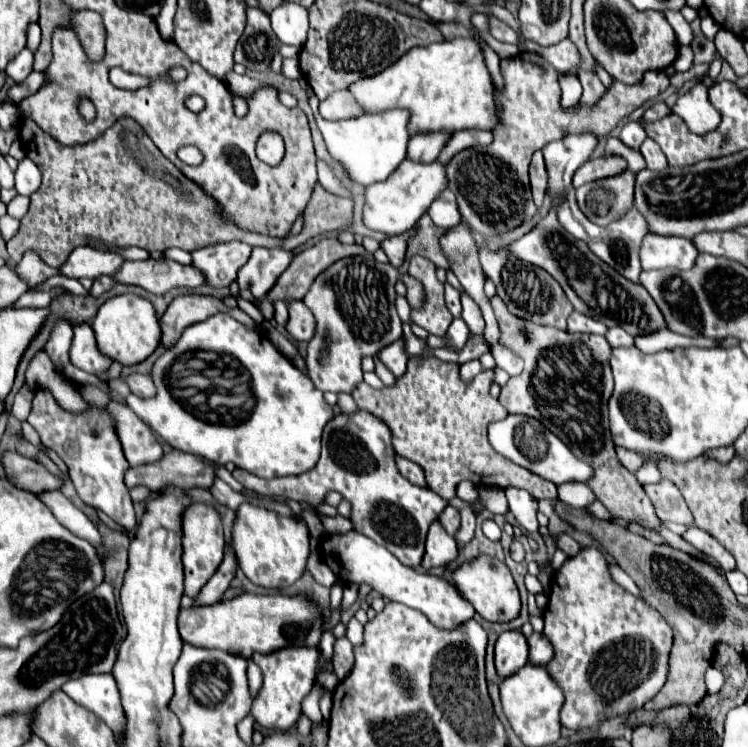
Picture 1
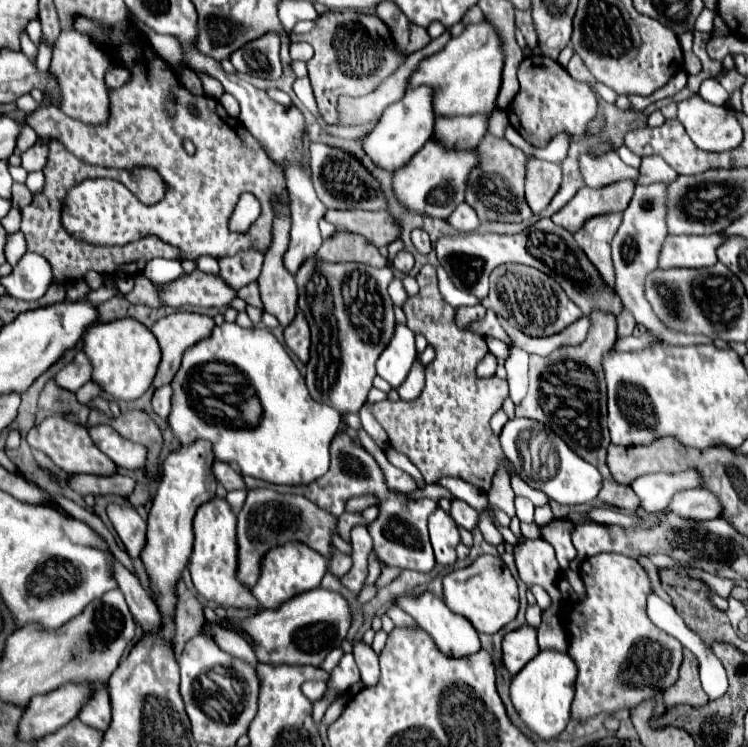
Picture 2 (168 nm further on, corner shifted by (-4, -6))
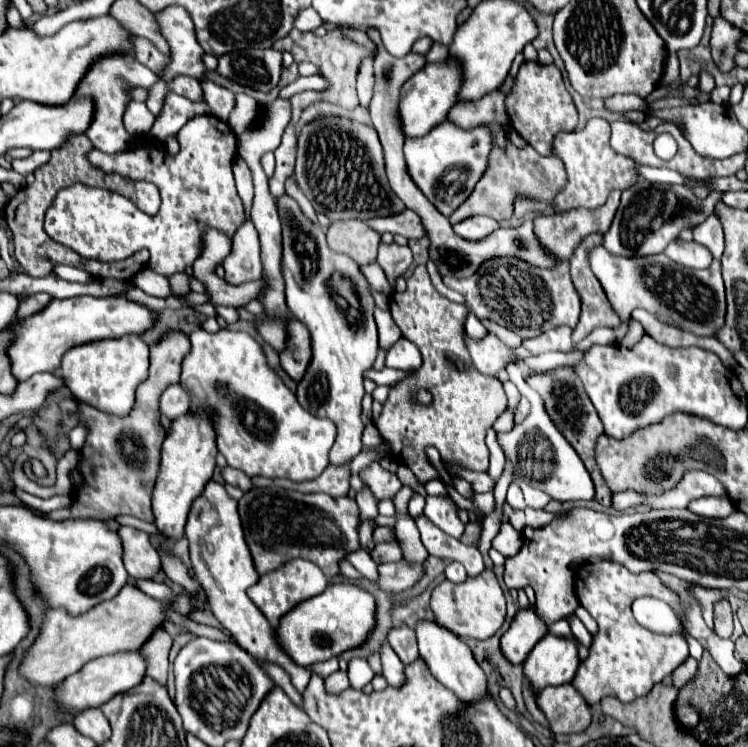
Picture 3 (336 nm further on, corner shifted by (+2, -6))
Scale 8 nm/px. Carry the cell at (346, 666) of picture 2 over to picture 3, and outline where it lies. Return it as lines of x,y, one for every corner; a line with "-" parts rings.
338,670
334,674
330,674
326,680
324,680
324,686
330,694
340,694
344,690
350,688
350,682
348,682
348,674
344,670

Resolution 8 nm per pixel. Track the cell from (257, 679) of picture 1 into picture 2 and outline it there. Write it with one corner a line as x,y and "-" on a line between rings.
206,622
206,624
208,624
208,630
210,630
214,642
216,642
222,650
226,650
228,654
232,654
232,656
236,656
236,658
240,658
240,660
258,664
258,658
256,658
252,646
250,646
246,640
242,640
240,636
236,636
234,632
230,632
230,630
222,628
222,626
216,626
216,624
212,624
212,622

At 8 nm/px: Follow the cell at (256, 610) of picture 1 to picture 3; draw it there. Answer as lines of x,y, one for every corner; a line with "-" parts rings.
330,584
322,594
300,602
294,606
294,610
284,614
280,624
274,628
274,634
282,650
298,666
310,666
314,662
340,656
348,648
360,646
366,640
368,632
374,628
374,622
372,594
350,584

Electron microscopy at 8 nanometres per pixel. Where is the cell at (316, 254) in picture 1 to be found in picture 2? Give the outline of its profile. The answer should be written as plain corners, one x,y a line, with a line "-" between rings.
336,232
332,238
324,240
318,258
328,262
362,262
376,268
388,266
388,258
382,256
372,242
350,232

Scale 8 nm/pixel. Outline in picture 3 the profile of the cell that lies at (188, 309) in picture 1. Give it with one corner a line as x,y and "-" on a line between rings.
168,330
160,342
150,346
150,376
138,386
136,390
136,404
130,410
128,416
114,416
102,410
96,410
88,404
80,404
82,416
80,420
88,424
90,432
86,436
86,442
82,446
82,468
80,472
84,474
84,488
74,494
74,504
70,508
64,510
54,510
54,512
36,512
38,516
46,516
46,518
54,518
54,520
66,520
66,518
96,518
96,520
108,520
114,518
118,514
128,514
128,516
136,516
140,520
152,522
152,510
150,510
150,498
152,498
152,488
156,482
156,474
158,474
158,464
160,464
160,446
164,442
164,428
160,424
160,412
158,412
158,398
164,392
166,386
170,384
178,384
180,378
180,364
182,358
190,352
190,338
188,334
184,334
182,330

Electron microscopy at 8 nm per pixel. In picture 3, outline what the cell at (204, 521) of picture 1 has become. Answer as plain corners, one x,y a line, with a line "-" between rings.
208,482
204,492
194,500
186,522
186,538
190,542
190,562
194,576
204,588
208,606
214,612
216,620
238,640
238,644
246,652
250,652
260,660
268,660
282,666
290,674
294,688
302,694
310,680
308,670
296,666
284,654
284,650
280,650
274,636
274,628
266,622
260,608
252,604
250,598
246,596
246,590
252,584
256,584
260,576
252,566
252,556
248,554
248,546
244,542
244,532
240,526
240,516
236,506
238,502
232,500
226,494
224,486
216,482

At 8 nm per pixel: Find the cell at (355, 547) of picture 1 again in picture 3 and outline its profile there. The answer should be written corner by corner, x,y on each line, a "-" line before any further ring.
418,620
416,622
416,636
418,636
420,656
426,660
428,668
432,670
432,674
438,682
442,682
452,692
456,692
456,696
462,702
472,702
472,700
478,700
484,696
484,692
486,692
484,670
478,666
470,646
460,636
456,638
454,632
450,632
448,628
440,626
434,620

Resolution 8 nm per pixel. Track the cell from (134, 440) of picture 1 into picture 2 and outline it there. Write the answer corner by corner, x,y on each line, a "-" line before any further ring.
94,426
88,428
94,444
108,456
112,462
126,470
138,470
146,462
146,450
130,440
124,440
110,426

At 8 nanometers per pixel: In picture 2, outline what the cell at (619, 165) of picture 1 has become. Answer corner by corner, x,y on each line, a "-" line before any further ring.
622,180
612,186
604,186
600,190
584,186
560,212
552,216
552,222
574,234
586,224
586,218
622,212
632,200
632,194
634,194
634,180

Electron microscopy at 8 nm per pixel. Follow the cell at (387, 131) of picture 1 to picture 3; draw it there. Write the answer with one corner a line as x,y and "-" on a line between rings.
442,60
442,62
436,62
436,64
426,64
424,70
418,70
400,90
400,106
398,106
398,112
400,112
400,126
402,126
402,132
406,138
422,138
424,134
428,134
434,126
438,126
440,122
446,120
446,114
448,110
456,104
456,94
458,94
458,88
460,88
460,68
456,62
452,60

